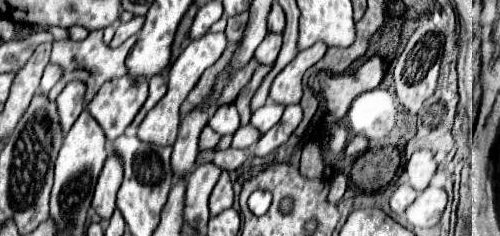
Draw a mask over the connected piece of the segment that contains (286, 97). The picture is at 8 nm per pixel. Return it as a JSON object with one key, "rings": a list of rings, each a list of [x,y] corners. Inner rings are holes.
{"rings":[[[315,43],[313,47],[305,49],[305,51],[299,51],[297,57],[273,79],[271,83],[271,91],[269,91],[269,97],[275,101],[275,103],[281,103],[281,105],[293,105],[293,103],[299,103],[301,97],[303,97],[303,75],[309,67],[313,67],[327,51],[327,45],[325,43]]]}

